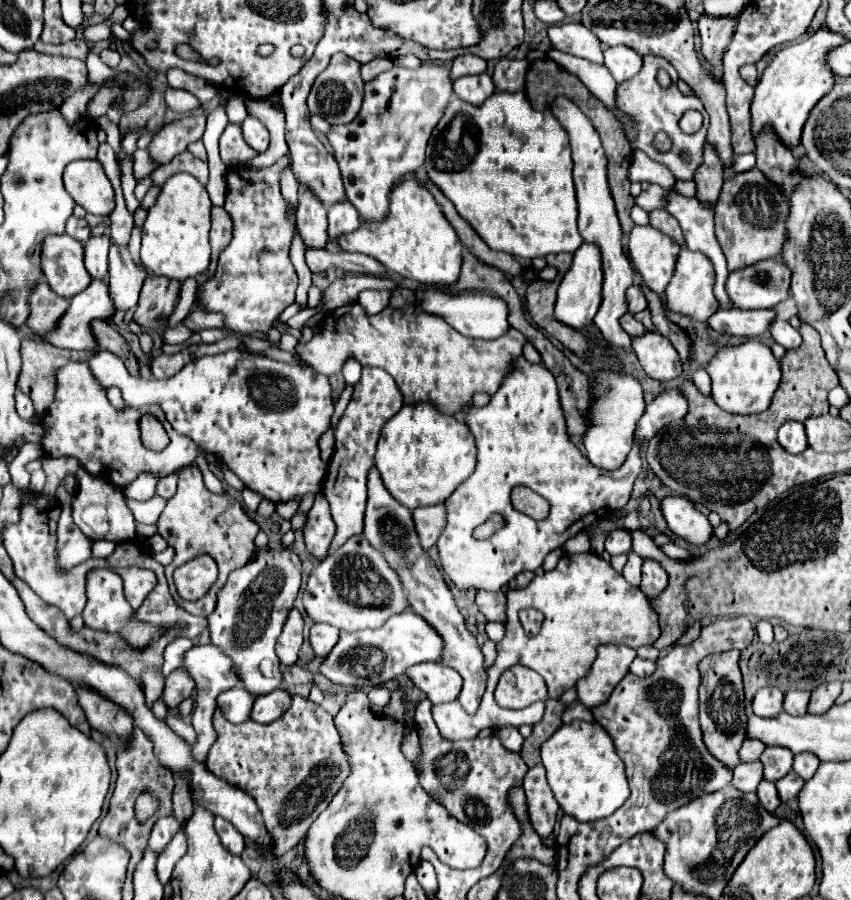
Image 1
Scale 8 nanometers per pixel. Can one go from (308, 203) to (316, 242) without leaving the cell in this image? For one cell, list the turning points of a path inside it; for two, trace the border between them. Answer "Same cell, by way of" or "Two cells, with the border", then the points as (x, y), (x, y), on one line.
Same cell, by way of (318, 226)

